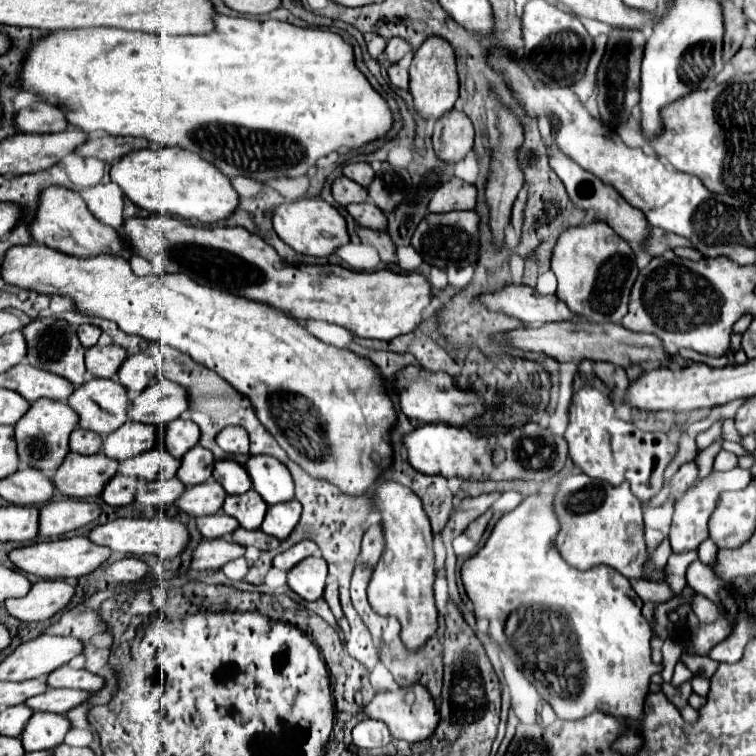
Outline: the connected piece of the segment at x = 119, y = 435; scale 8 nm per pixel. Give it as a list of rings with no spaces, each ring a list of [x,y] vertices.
[[[128,421],[104,439],[102,453],[110,459],[124,461],[158,445],[160,445],[160,427]]]

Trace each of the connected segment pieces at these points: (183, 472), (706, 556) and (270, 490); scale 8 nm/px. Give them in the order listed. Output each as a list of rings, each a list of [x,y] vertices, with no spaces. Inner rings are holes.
[[[194,445],[184,457],[182,457],[182,465],[176,473],[176,477],[186,485],[198,485],[204,483],[206,479],[210,479],[210,471],[214,467],[214,455],[210,451],[206,451],[200,445]]]
[[[710,537],[698,547],[698,557],[704,561],[704,563],[708,563],[708,565],[712,565],[714,563],[714,559],[716,559],[716,551],[718,551],[718,547],[710,541]]]
[[[252,455],[244,467],[252,479],[252,489],[268,505],[290,501],[294,497],[292,475],[278,459],[270,455]]]

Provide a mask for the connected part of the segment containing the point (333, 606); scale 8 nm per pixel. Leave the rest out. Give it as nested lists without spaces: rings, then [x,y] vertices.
[[[328,581],[326,589],[324,589],[324,601],[328,603],[330,611],[334,613],[334,617],[336,617],[336,621],[338,621],[340,629],[342,629],[344,633],[348,633],[348,621],[346,621],[342,609],[340,609],[340,601],[338,601],[338,583],[336,583],[336,581]]]

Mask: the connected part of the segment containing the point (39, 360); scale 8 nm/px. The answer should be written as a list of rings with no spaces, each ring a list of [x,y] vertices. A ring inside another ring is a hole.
[[[34,319],[22,329],[22,333],[24,333],[26,345],[28,345],[26,359],[32,367],[66,377],[68,381],[74,383],[74,387],[78,387],[86,379],[86,367],[84,367],[84,351],[86,349],[80,345],[76,331],[72,331],[72,327],[66,321],[56,319],[52,325],[46,325],[42,319]]]

